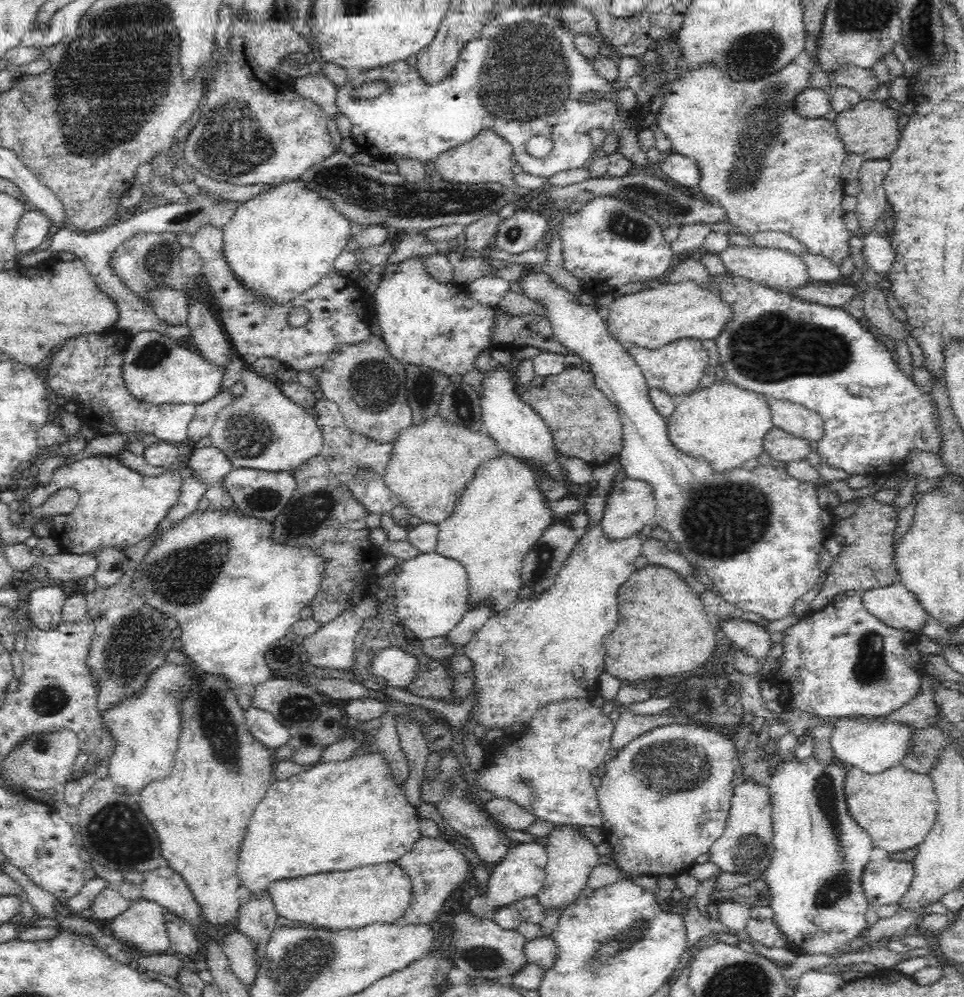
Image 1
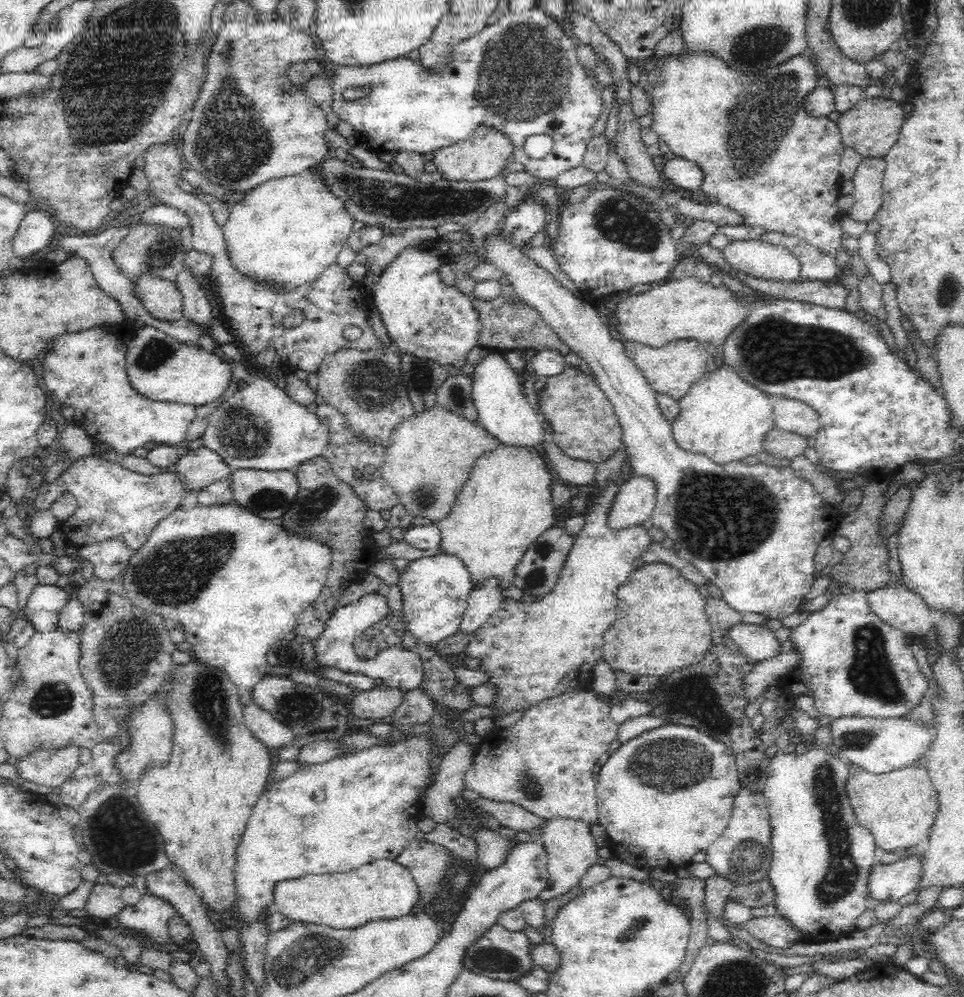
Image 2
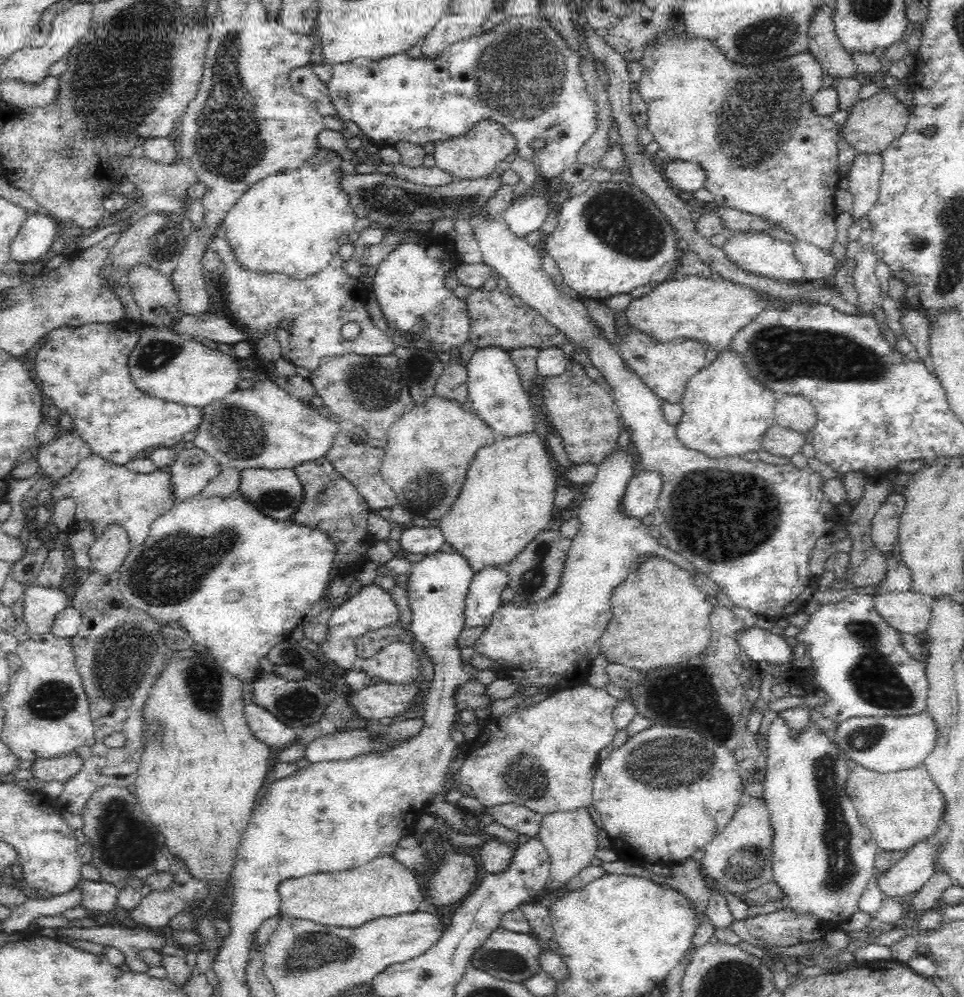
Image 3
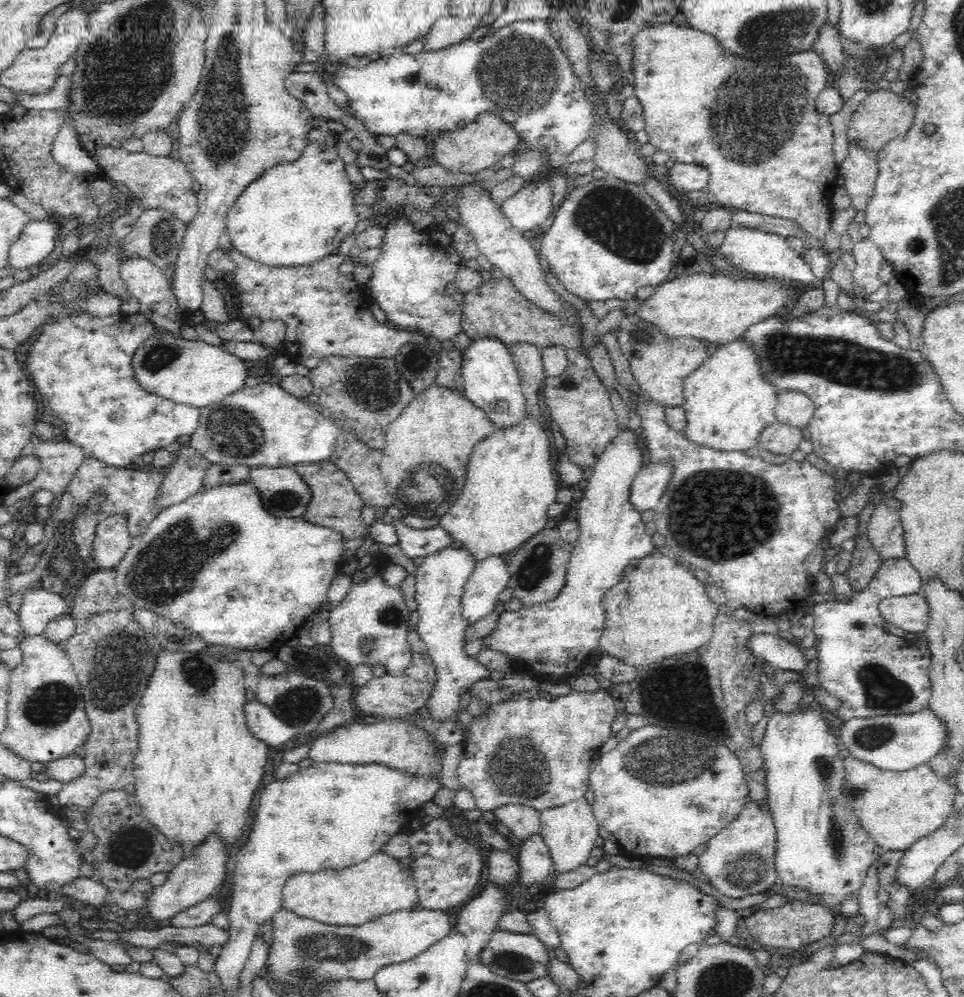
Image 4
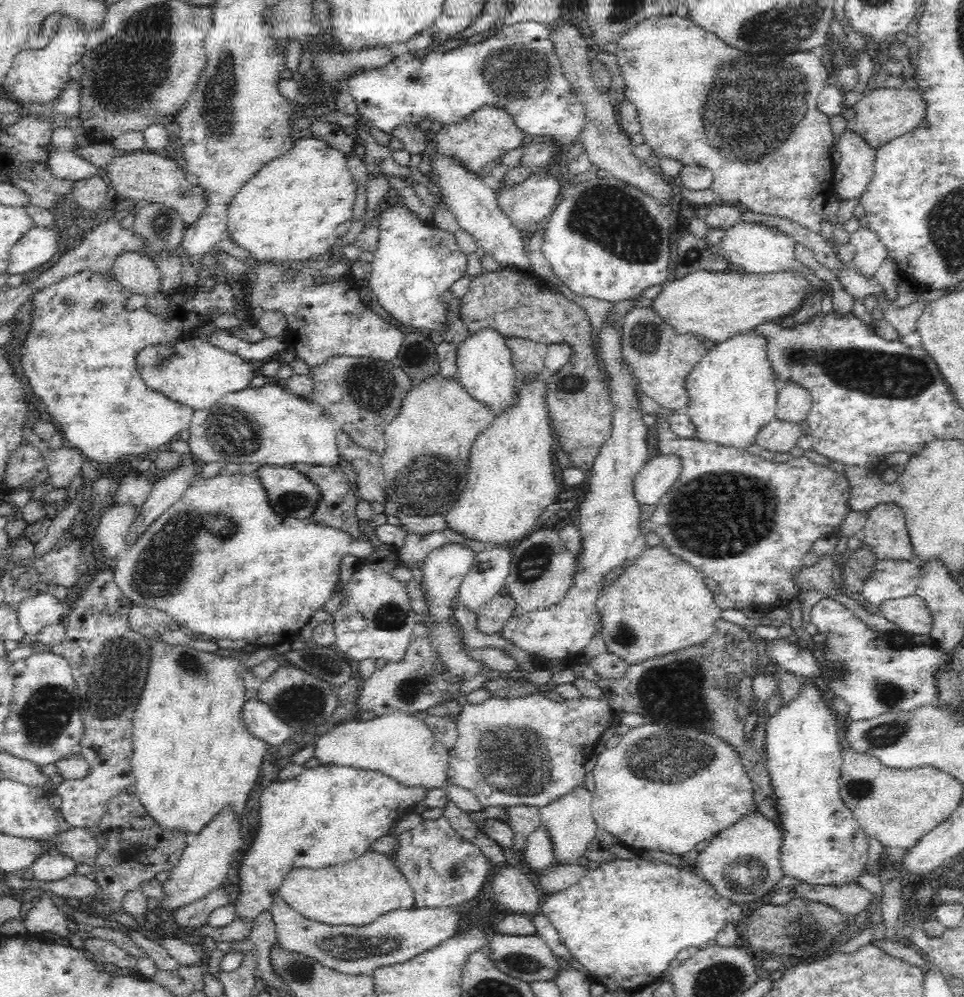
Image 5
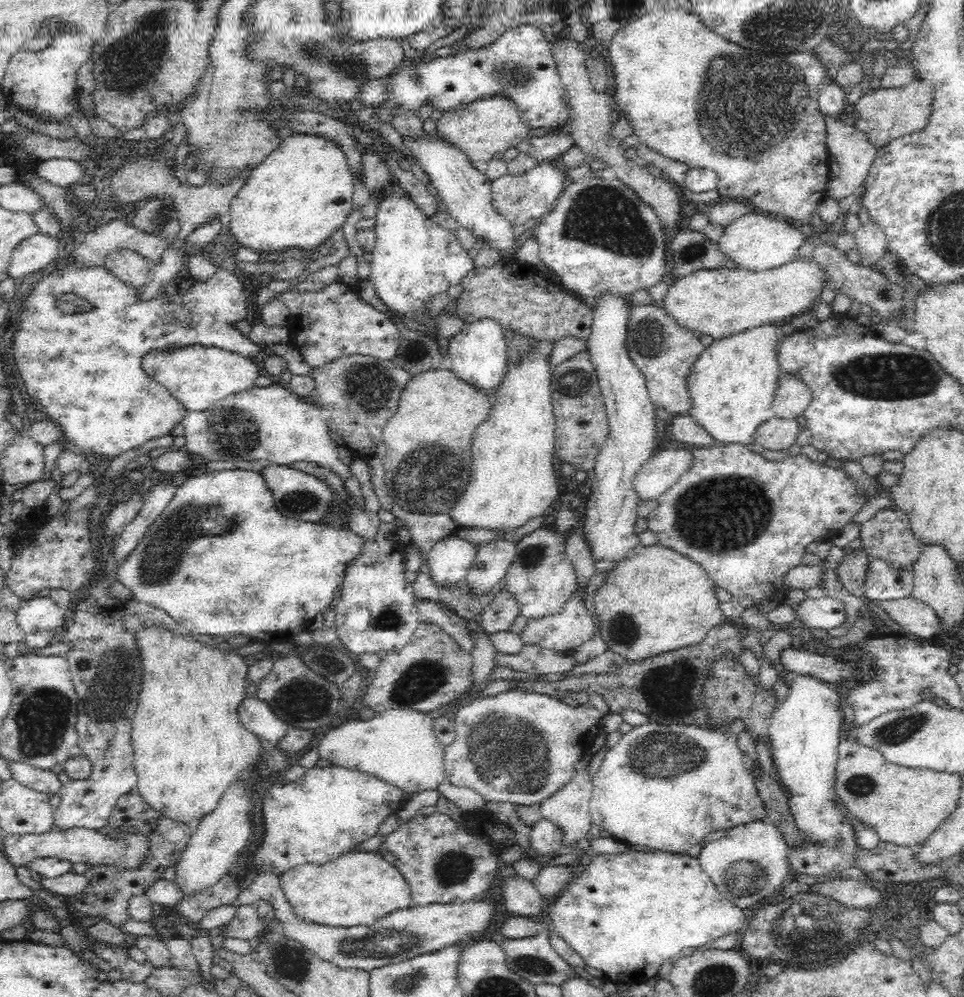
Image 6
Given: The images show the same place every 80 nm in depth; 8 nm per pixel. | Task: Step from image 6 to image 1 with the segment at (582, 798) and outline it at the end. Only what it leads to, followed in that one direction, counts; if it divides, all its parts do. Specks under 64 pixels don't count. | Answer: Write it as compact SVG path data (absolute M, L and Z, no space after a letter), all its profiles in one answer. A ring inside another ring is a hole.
M555 824L550 834L541 841L547 852L547 865L544 886L536 894L536 899L547 912L550 912L550 908L562 912L574 899L580 898L580 892L585 888L590 871L599 864L599 855L596 853L596 845L583 836L578 830L578 825L574 824Z

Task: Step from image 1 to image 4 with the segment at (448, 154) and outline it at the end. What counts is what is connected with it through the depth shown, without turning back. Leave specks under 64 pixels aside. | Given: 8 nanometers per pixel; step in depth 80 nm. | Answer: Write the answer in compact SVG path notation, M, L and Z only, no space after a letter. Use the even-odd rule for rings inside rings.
M485 110L460 130L441 132L433 142L433 158L445 169L464 174L477 174L481 170L492 167L506 154L510 154L521 146L522 140L518 132L494 111Z

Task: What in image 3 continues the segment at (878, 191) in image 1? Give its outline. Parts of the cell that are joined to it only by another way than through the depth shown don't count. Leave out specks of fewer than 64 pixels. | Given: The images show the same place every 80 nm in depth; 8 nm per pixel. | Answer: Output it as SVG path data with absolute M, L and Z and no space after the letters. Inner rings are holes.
M858 152L850 164L848 191L854 196L851 210L854 220L867 215L878 200L879 180L882 172L881 157L874 153Z

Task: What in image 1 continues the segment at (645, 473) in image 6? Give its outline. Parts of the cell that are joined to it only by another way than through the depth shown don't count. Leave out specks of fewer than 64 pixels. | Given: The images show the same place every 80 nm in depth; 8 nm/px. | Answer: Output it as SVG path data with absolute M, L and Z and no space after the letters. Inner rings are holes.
M626 478L610 489L600 525L610 539L628 538L652 524L655 498L650 483Z

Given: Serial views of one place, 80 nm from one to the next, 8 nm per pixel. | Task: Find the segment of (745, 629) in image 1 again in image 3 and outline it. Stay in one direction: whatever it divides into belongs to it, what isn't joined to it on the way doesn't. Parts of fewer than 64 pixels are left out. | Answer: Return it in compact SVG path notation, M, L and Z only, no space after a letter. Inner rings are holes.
M750 627L738 634L738 643L750 660L763 666L792 666L794 651L786 643L785 637L760 627Z

